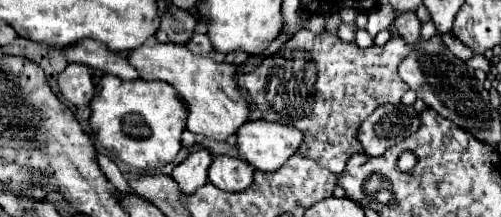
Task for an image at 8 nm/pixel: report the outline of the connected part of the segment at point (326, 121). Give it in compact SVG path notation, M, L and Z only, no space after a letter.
M308 29L298 31L288 43L282 47L282 55L274 55L262 61L260 67L256 67L250 73L244 73L238 77L238 85L248 91L252 101L262 111L262 117L266 121L274 123L286 123L304 133L304 141L300 147L302 157L310 157L322 167L330 169L332 173L340 175L346 167L346 161L362 153L362 145L358 145L358 129L362 121L384 103L400 103L402 95L408 91L408 85L398 77L398 63L406 57L406 53L412 51L412 45L402 41L400 37L392 37L384 47L368 47L360 49L356 43L344 43L334 33L322 31L312 33Z

